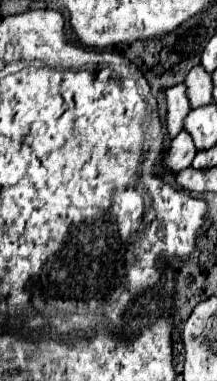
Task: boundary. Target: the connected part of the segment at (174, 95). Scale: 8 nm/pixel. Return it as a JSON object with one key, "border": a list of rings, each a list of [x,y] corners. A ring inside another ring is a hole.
{"border":[[[175,85],[167,91],[167,133],[175,137],[183,129],[183,119],[189,113],[189,99],[185,95],[185,85]]]}

